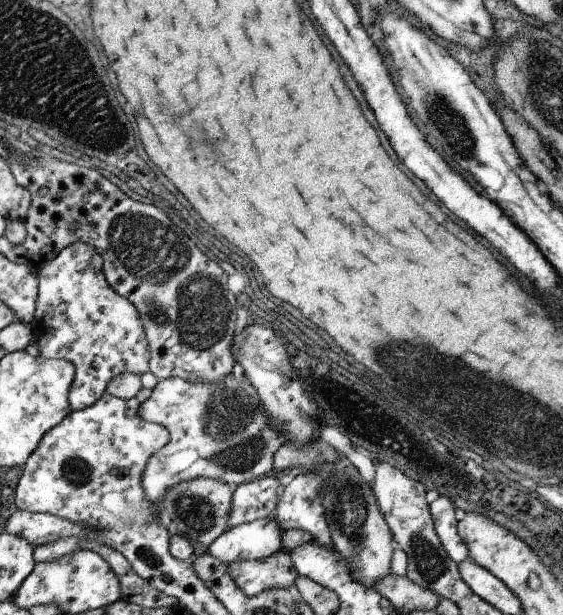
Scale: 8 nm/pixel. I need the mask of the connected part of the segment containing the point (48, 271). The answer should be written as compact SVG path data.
M75 242L75 244L66 246L50 262L46 262L45 266L36 273L39 275L39 300L36 304L36 314L29 323L32 330L32 338L37 342L37 346L39 346L41 357L46 359L65 359L67 362L72 362L73 366L76 367L72 390L68 398L72 404L73 411L83 410L99 401L105 393L109 381L119 376L119 374L131 373L142 375L143 373L149 372L151 369L151 347L148 343L147 331L141 322L140 311L136 309L136 306L133 306L132 302L129 302L128 298L125 298L124 295L117 294L117 291L113 290L112 285L107 280L107 276L104 274L104 258L95 246L85 244L85 242Z

